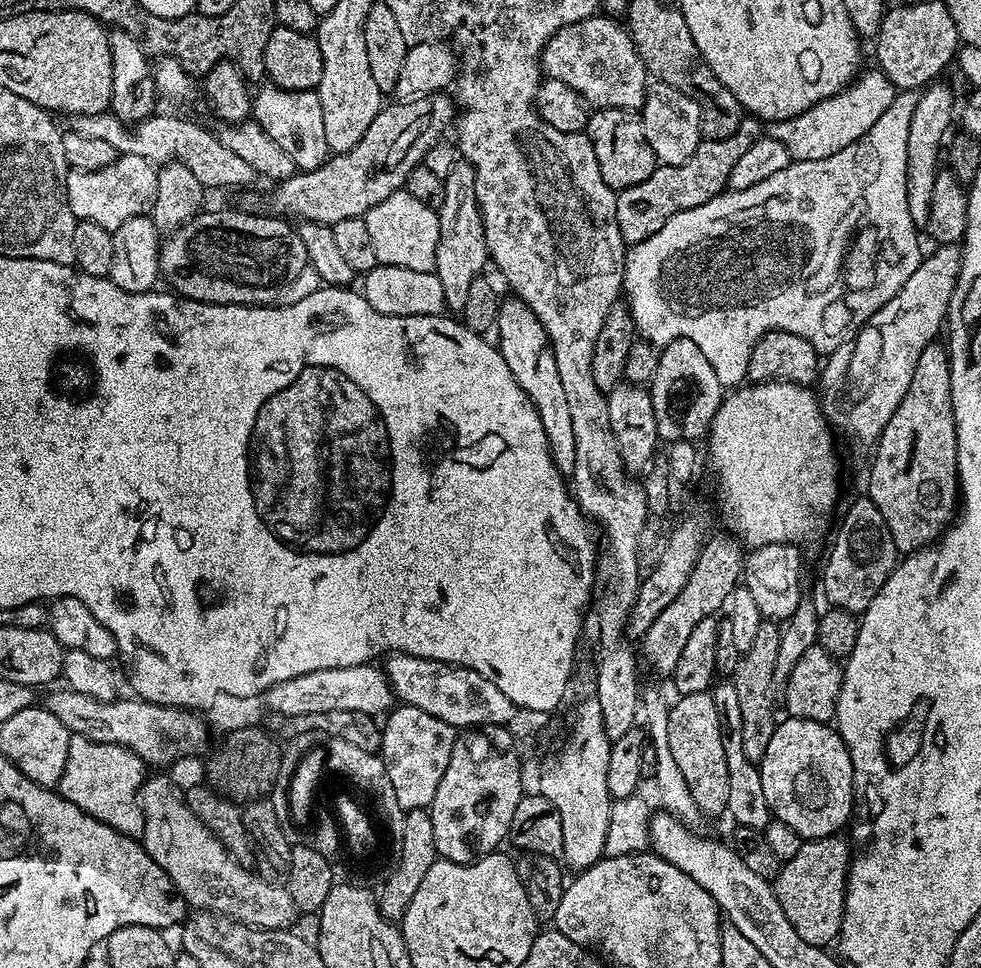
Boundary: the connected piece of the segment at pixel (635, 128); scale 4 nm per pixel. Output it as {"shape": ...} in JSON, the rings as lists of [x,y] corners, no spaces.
{"shape":[[[623,108],[595,109],[589,115],[586,135],[594,146],[594,158],[598,158],[598,170],[602,170],[606,186],[614,190],[638,186],[638,182],[646,182],[646,178],[654,174],[658,161],[654,150],[650,150],[650,142],[646,142],[646,130],[642,130],[642,122],[635,111]]]}

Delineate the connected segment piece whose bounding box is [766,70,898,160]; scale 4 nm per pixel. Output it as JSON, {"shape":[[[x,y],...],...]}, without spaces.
{"shape":[[[866,72],[857,75],[838,94],[810,106],[810,110],[802,110],[802,114],[794,118],[771,121],[767,125],[766,135],[774,138],[774,142],[782,142],[792,160],[830,158],[830,154],[838,154],[838,150],[846,150],[846,146],[857,144],[868,133],[870,126],[882,118],[890,102],[894,102],[898,95],[898,89],[886,78],[884,72]]]}

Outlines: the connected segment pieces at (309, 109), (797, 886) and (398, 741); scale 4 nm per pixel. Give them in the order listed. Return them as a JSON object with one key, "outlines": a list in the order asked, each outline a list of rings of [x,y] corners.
{"outlines":[[[[275,86],[267,87],[255,93],[251,119],[262,126],[262,130],[266,130],[266,134],[274,138],[282,150],[286,150],[286,154],[290,154],[299,171],[312,172],[325,164],[330,153],[326,142],[326,125],[322,122],[319,91],[292,92]]],[[[837,834],[801,843],[798,854],[781,863],[774,881],[776,897],[786,918],[790,918],[790,926],[794,926],[798,938],[810,946],[824,948],[840,934],[844,896],[848,892],[848,866],[854,855],[842,837]]],[[[400,704],[387,713],[382,724],[382,746],[378,753],[384,760],[386,774],[394,786],[397,809],[405,813],[416,808],[429,809],[434,802],[434,793],[438,791],[438,782],[450,766],[450,750],[454,750],[457,729],[451,728],[442,718],[418,710],[418,706]]]]}

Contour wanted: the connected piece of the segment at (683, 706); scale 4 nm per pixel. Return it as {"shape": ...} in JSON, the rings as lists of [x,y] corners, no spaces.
{"shape":[[[711,691],[699,692],[698,694],[686,694],[677,699],[677,704],[673,703],[668,710],[668,745],[670,746],[670,754],[674,754],[674,762],[678,766],[678,770],[682,770],[682,778],[686,778],[686,786],[690,786],[690,795],[694,798],[695,805],[705,817],[708,816],[724,816],[727,813],[727,802],[729,801],[729,773],[726,770],[726,750],[722,750],[722,738],[724,731],[720,729],[720,719],[718,718],[718,706],[714,706],[714,698]]]}

